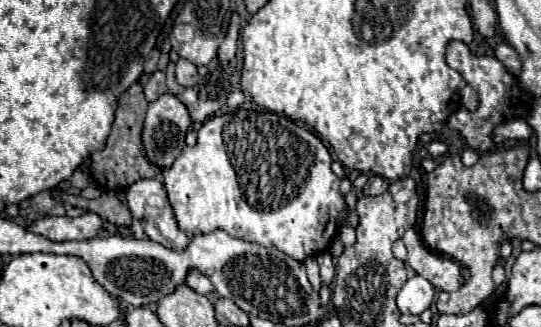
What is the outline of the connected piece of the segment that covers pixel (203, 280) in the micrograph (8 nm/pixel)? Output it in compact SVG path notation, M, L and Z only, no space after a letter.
M191 271L191 273L187 275L187 285L189 285L193 291L201 293L201 295L209 295L209 293L215 291L213 285L211 285L211 281L209 281L207 277L203 277L199 271Z

